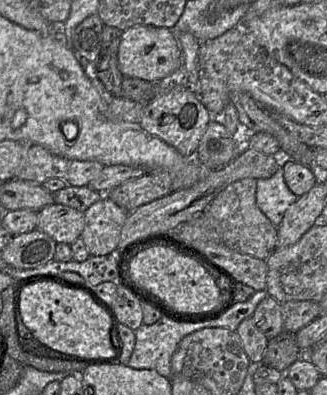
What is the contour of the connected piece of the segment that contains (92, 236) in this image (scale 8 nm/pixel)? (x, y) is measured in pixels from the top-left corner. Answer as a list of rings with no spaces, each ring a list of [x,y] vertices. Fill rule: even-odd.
[[[107,196],[84,211],[81,238],[91,256],[106,255],[118,248],[127,212]]]

